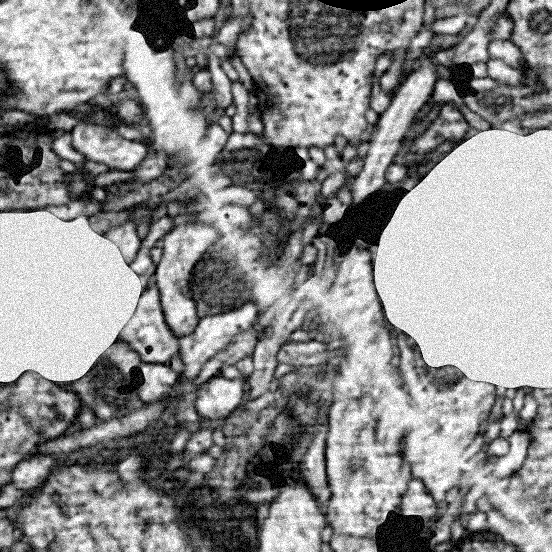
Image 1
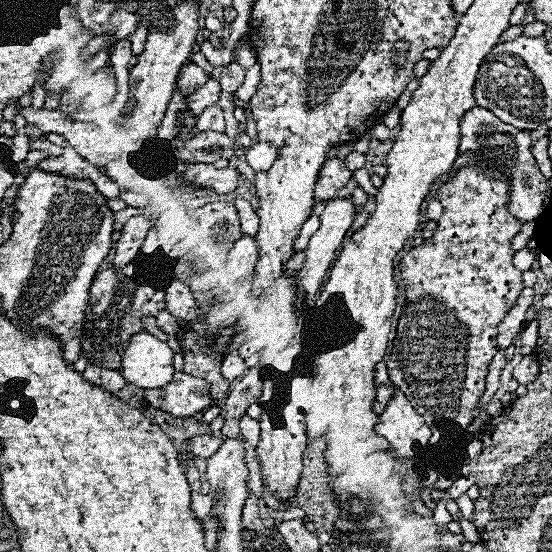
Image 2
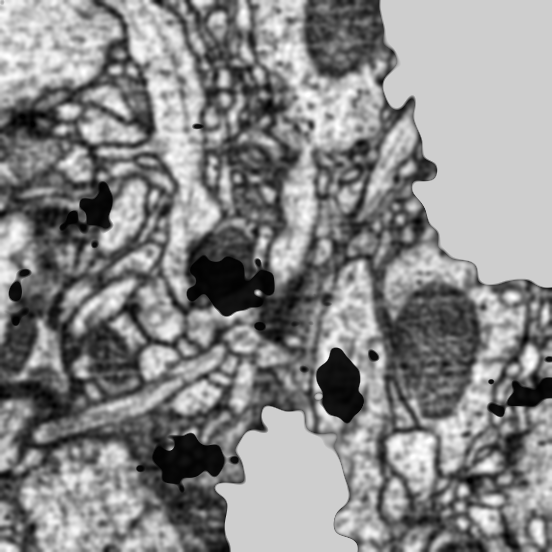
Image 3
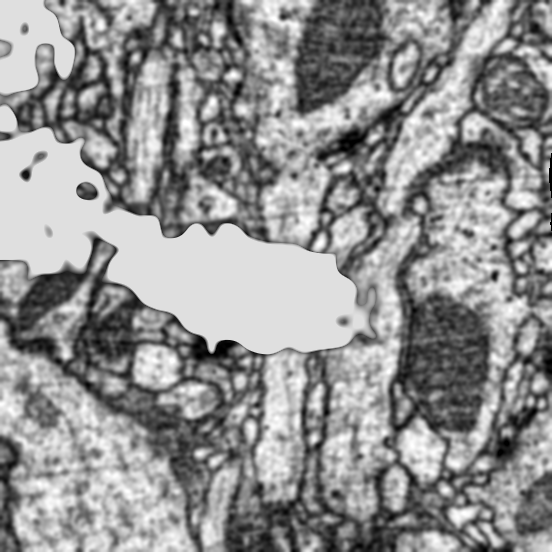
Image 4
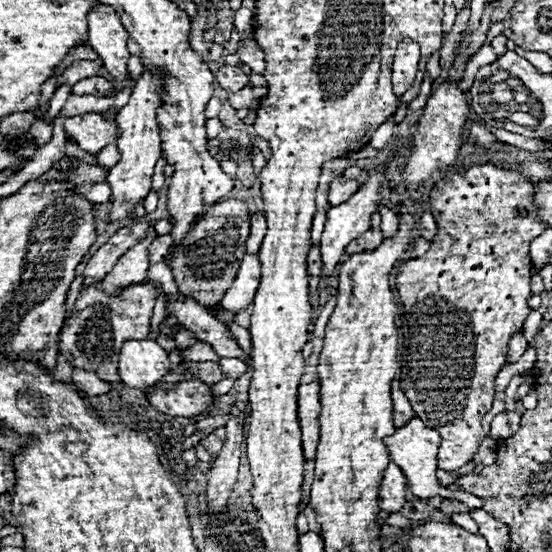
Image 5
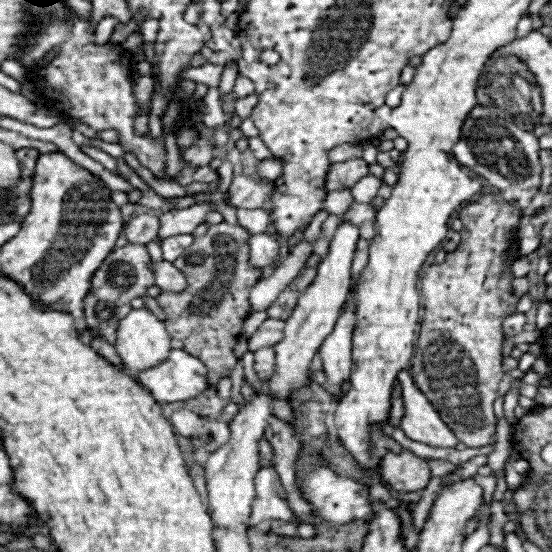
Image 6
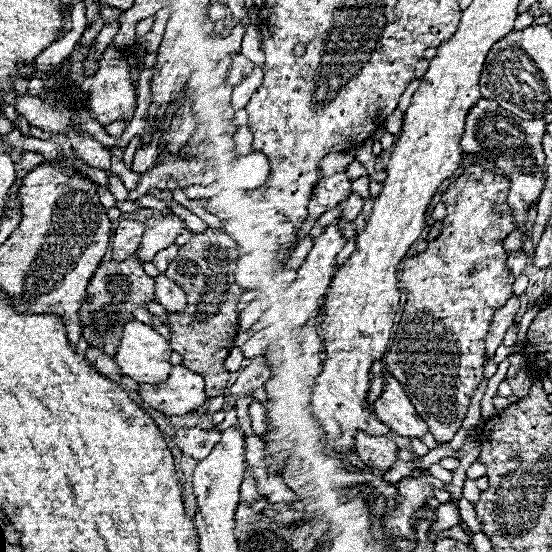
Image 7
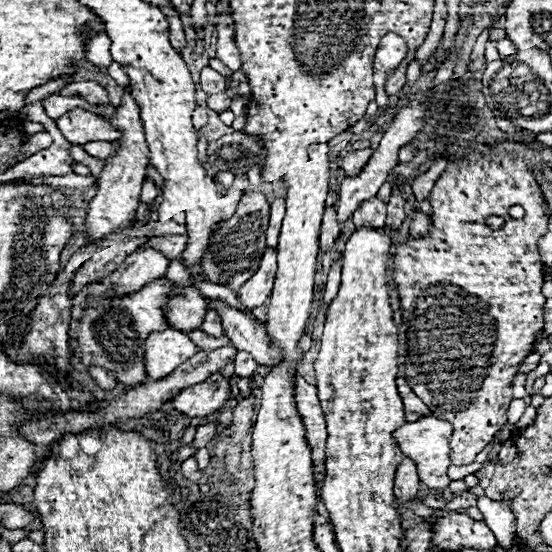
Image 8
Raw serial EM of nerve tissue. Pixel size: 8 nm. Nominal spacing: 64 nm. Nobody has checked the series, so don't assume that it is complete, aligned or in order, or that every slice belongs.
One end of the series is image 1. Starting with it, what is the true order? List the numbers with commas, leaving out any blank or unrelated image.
1, 3, 8, 5, 4, 2, 7, 6

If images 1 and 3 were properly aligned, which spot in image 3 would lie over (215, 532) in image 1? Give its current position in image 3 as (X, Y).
(199, 535)

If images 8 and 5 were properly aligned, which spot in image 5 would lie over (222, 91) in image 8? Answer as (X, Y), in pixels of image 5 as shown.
(239, 88)

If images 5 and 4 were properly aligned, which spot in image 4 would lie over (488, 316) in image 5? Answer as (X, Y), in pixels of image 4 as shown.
(498, 309)

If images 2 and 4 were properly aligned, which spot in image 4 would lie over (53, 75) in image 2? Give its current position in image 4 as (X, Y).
(47, 77)

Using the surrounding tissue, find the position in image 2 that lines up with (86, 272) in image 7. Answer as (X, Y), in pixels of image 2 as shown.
(89, 272)

